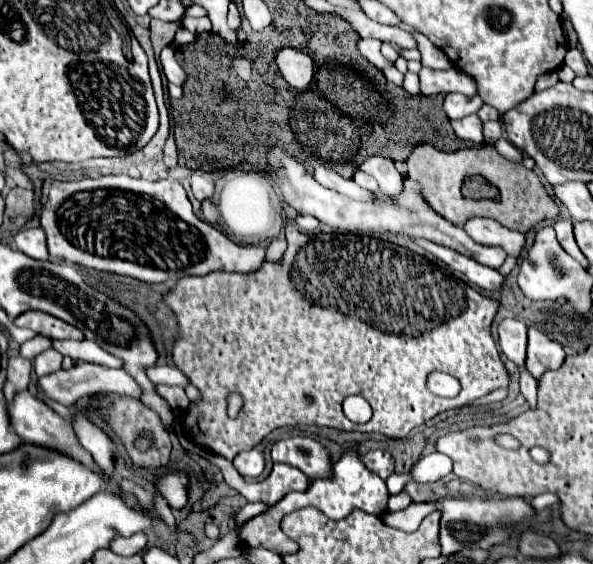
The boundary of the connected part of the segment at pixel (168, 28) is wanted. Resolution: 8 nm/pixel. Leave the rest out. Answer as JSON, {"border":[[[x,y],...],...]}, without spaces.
{"border":[[[151,20],[151,42],[157,63],[161,48],[169,46],[173,42],[175,32],[181,28],[181,24],[169,24],[169,22],[161,22],[161,20]]]}

